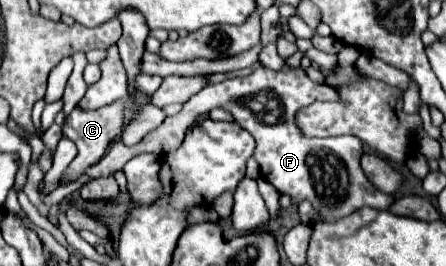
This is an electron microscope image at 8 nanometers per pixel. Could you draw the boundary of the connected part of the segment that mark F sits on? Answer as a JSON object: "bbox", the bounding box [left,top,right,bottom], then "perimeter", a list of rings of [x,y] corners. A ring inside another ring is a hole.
{"bbox":[84,66,394,222],"perimeter":[[[284,66],[280,72],[274,72],[270,68],[256,68],[250,76],[236,76],[228,78],[220,84],[208,84],[200,94],[194,94],[182,108],[180,114],[166,118],[156,130],[146,134],[136,146],[126,146],[124,142],[116,140],[108,154],[94,166],[88,166],[84,170],[86,176],[108,176],[124,168],[124,164],[142,154],[166,154],[170,150],[176,150],[182,144],[182,136],[192,128],[194,122],[198,122],[204,114],[208,114],[212,108],[222,106],[232,112],[234,120],[240,122],[254,138],[256,138],[256,152],[254,158],[260,164],[262,176],[280,192],[288,194],[294,204],[300,204],[302,200],[308,200],[314,210],[320,214],[326,222],[336,222],[352,212],[356,212],[362,206],[370,206],[376,210],[388,210],[394,202],[394,196],[380,192],[378,188],[368,182],[360,168],[360,156],[364,154],[364,144],[356,136],[338,136],[338,138],[304,138],[298,132],[298,126],[294,122],[296,110],[316,102],[316,100],[338,100],[338,92],[332,86],[316,84],[312,82],[302,68],[292,70]]]}

